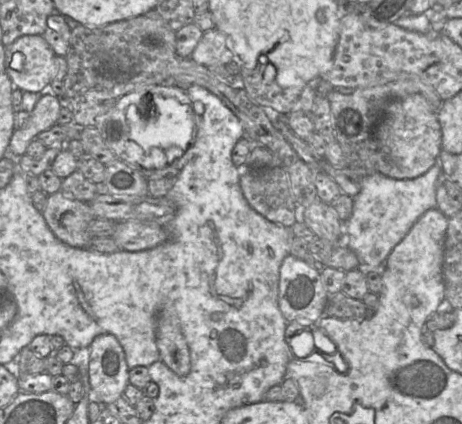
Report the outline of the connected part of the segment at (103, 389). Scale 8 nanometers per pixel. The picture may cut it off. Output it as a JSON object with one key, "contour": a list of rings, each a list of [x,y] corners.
{"contour":[[[101,334],[89,346],[89,381],[97,402],[114,402],[129,384],[129,368],[124,350],[112,334]]]}

